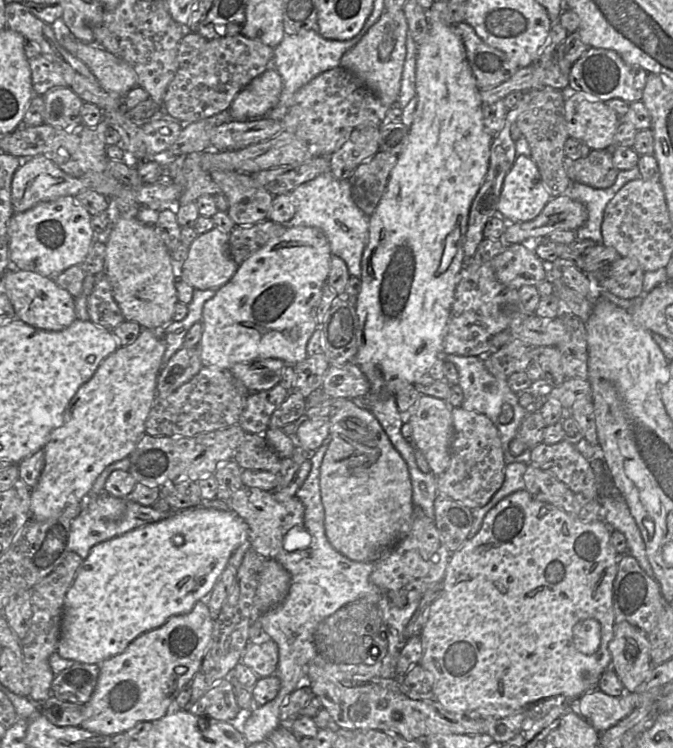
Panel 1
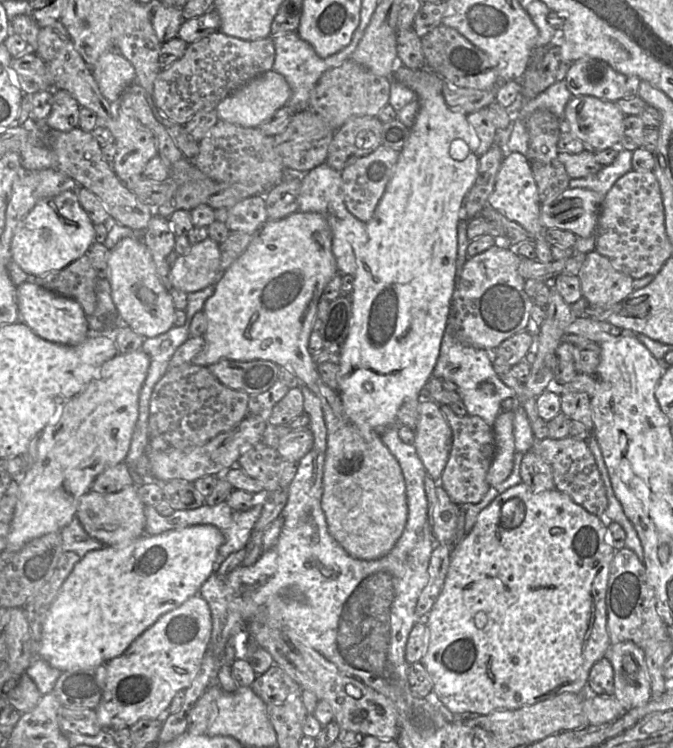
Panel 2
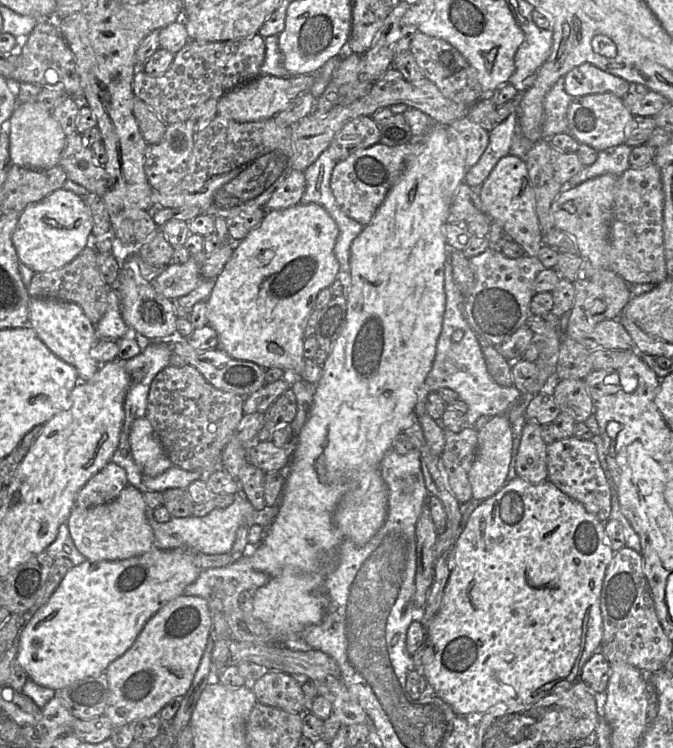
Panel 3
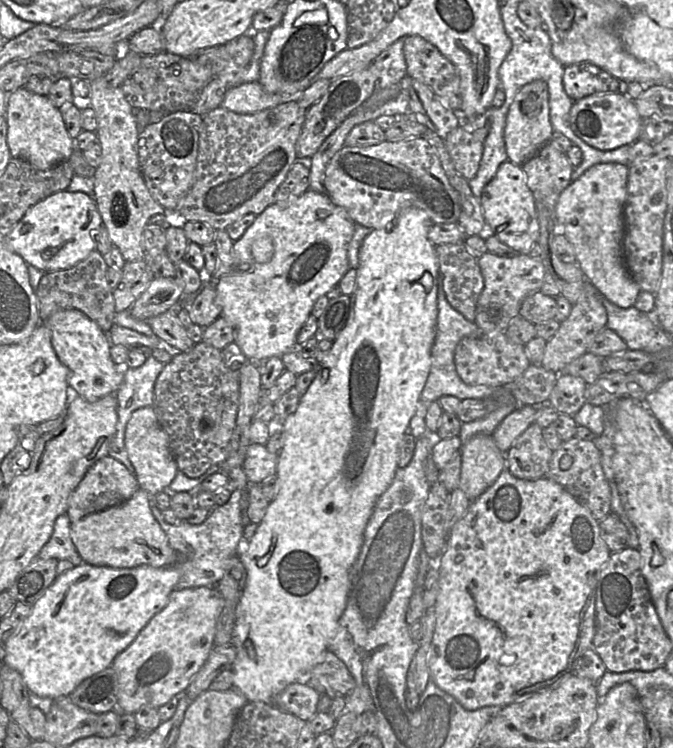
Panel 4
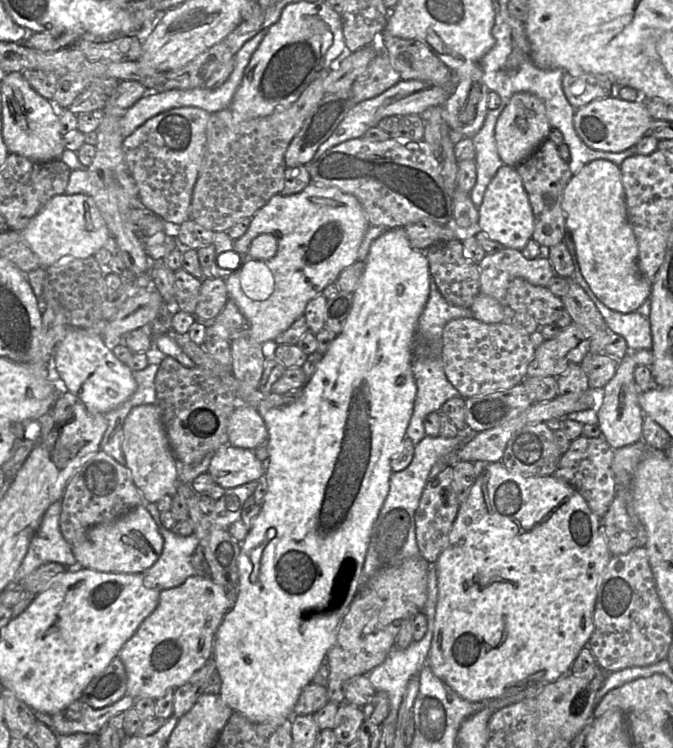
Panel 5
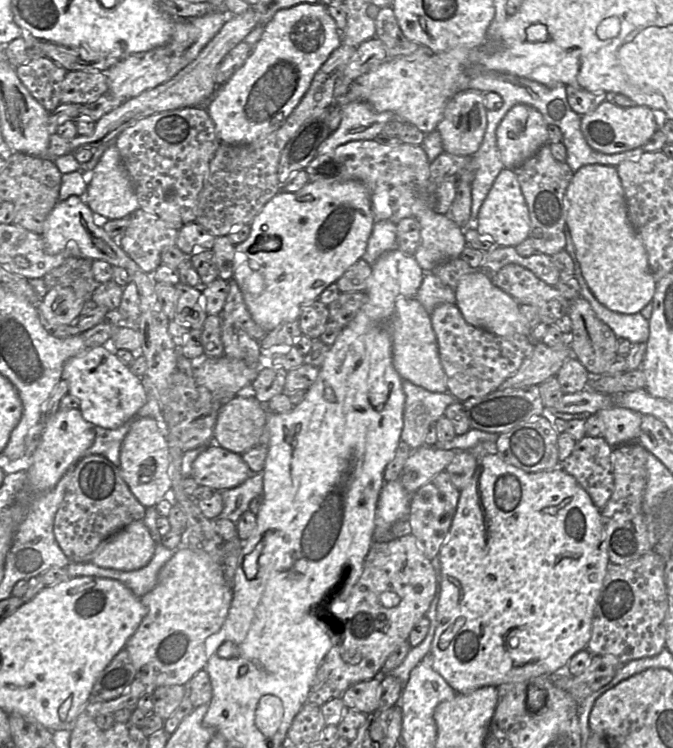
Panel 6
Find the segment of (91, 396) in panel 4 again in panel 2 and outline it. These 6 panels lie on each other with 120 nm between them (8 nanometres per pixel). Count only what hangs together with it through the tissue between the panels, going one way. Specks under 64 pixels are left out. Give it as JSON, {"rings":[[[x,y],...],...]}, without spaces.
{"rings":[[[29,279],[17,286],[17,302],[20,321],[49,342],[73,346],[89,336],[87,316],[80,303],[72,298],[47,290]]]}

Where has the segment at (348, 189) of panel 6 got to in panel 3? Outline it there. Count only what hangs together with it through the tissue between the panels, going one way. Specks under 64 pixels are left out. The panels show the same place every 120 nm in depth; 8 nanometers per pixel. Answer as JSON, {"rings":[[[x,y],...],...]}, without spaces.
{"rings":[[[298,203],[279,210],[267,210],[261,223],[239,242],[207,298],[208,324],[218,334],[218,347],[237,360],[253,362],[265,369],[278,367],[299,375],[305,364],[305,327],[315,309],[318,294],[337,279],[340,265],[334,253],[339,229],[330,214],[319,204]]]}

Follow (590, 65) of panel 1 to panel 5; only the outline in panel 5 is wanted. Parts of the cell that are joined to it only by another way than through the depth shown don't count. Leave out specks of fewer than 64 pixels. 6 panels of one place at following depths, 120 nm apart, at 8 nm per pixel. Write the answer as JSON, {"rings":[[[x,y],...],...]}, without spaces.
{"rings":[[[564,73],[563,90],[569,103],[575,108],[581,108],[595,99],[611,96],[613,83],[606,75],[582,73],[573,76]]]}

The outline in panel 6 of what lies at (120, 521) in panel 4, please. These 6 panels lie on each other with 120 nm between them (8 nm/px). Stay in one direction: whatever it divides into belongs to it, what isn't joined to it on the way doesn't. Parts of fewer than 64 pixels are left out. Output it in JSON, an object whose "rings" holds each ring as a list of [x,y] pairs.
{"rings":[[[136,520],[106,539],[90,562],[102,568],[138,570],[150,562],[155,547],[143,520]]]}

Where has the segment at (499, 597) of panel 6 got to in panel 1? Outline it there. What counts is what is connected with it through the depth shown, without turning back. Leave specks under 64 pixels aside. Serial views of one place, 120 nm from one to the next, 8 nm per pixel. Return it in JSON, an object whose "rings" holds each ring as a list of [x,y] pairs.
{"rings":[[[519,490],[514,492],[507,497],[499,501],[492,509],[485,515],[483,524],[479,532],[468,538],[467,541],[455,552],[451,554],[449,559],[446,573],[444,577],[444,588],[441,595],[433,602],[430,607],[428,620],[420,634],[423,642],[423,656],[420,661],[420,665],[429,673],[432,678],[432,694],[433,697],[450,713],[456,713],[466,717],[477,717],[477,718],[493,718],[500,719],[507,716],[515,715],[521,712],[530,710],[535,706],[554,706],[558,702],[562,701],[573,701],[574,699],[580,698],[583,694],[589,691],[598,689],[598,682],[600,676],[611,667],[611,653],[609,650],[609,644],[614,636],[615,615],[613,609],[613,585],[617,575],[617,566],[620,554],[615,550],[611,542],[611,528],[603,521],[598,522],[582,522],[578,518],[574,518],[565,510],[561,508],[538,501],[534,499],[527,490]]]}

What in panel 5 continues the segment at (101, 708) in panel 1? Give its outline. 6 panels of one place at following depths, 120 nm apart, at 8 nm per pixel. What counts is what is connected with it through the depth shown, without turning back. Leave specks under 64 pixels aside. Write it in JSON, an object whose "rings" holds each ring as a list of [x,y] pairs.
{"rings":[[[191,576],[179,586],[161,591],[156,609],[141,623],[118,653],[127,673],[127,695],[135,700],[151,698],[155,701],[165,696],[169,690],[175,690],[186,683],[212,658],[216,631],[227,611],[228,600],[224,589],[209,577]]]}

